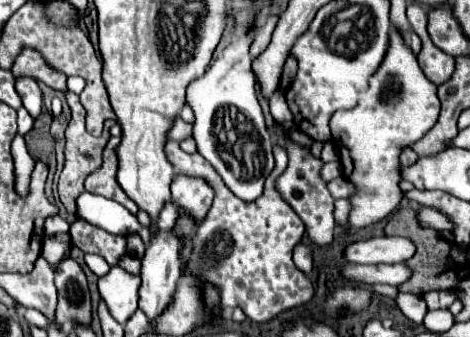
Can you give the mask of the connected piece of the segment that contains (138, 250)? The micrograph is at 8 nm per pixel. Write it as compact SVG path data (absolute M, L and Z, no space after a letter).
M129 234L127 242L129 242L129 256L141 258L145 252L145 246L143 246L143 240L139 238L139 234Z

